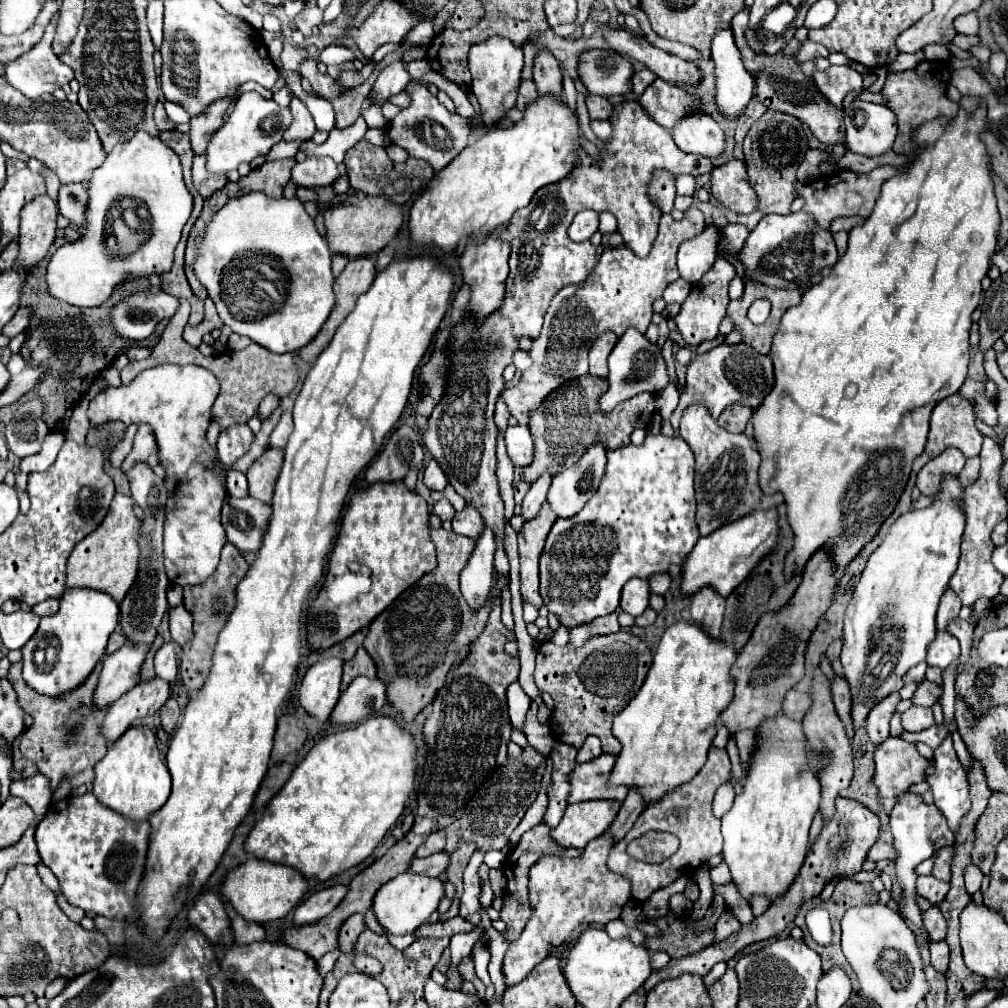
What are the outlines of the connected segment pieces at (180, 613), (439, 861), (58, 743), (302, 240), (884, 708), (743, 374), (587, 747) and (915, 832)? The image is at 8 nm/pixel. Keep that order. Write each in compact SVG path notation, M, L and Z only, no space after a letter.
M183 605L169 609L169 629L171 629L171 639L179 647L183 647L183 643L189 643L191 641L193 619L191 619L189 611Z
M439 851L435 855L429 855L429 857L423 857L423 859L413 859L409 871L429 875L429 877L439 877L441 873L447 871L449 861L451 861L451 853Z
M13 663L9 669L9 681L17 691L19 705L33 717L33 725L25 729L25 733L19 737L21 753L35 765L39 765L39 771L43 771L51 783L51 791L57 791L63 781L69 781L73 789L91 783L95 763L107 753L107 739L101 731L101 725L109 707L97 707L93 701L95 687L99 683L101 663L77 689L59 697L39 695L37 691L31 691L31 687L23 683L21 669L21 663Z
M258 191L229 199L207 223L193 271L213 299L221 321L229 325L231 331L247 335L257 345L279 355L299 351L311 343L335 305L331 251L297 197L273 199Z
M891 693L885 699L881 699L869 711L867 721L865 721L865 727L867 727L867 733L869 733L869 737L871 737L871 741L875 745L883 743L889 737L889 719L895 713L895 707L897 707L899 701L901 701L899 699L899 693Z
M723 343L715 349L711 349L705 355L697 355L689 369L687 369L687 383L685 391L680 394L679 405L670 417L670 423L678 431L681 413L685 407L691 403L705 403L709 413L719 419L719 415L725 411L727 405L731 403L743 403L749 405L751 409L757 409L767 393L773 389L773 363L769 355L759 355L753 347L747 345L729 345Z
M587 737L585 745L579 749L577 761L591 761L597 755L601 755L601 743L599 743L599 739L597 737Z
M903 793L901 795L901 801L897 803L897 807L893 807L891 815L889 815L891 823L891 833L895 837L895 843L893 843L893 849L895 849L895 857L893 857L893 865L895 865L895 875L897 875L897 883L901 887L901 905L899 905L899 915L911 923L917 931L923 931L925 939L929 939L925 927L923 927L923 921L921 921L921 915L923 911L919 909L917 905L917 891L915 891L915 881L917 881L917 865L925 859L929 859L936 850L954 844L955 835L949 831L947 827L947 821L943 819L943 815L939 813L937 807L933 805L927 805L921 801L919 795L913 795L913 793Z

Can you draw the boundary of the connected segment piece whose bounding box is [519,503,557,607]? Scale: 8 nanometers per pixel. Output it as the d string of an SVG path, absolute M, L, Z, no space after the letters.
M547 503L541 507L539 515L525 523L519 533L519 559L521 559L521 593L525 601L531 601L535 607L543 605L539 595L539 555L543 551L543 543L555 523L555 515L551 515L551 507Z

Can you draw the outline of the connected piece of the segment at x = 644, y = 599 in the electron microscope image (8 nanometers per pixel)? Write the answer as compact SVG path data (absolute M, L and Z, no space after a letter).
M643 579L627 581L627 587L623 587L621 593L621 609L633 617L639 617L647 607L649 607L649 583Z

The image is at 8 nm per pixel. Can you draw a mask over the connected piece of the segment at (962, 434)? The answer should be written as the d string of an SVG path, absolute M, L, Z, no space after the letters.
M959 393L943 399L931 413L931 429L929 429L929 439L927 439L927 445L925 445L925 451L915 459L913 463L913 473L917 473L929 459L937 457L941 451L945 451L947 447L955 445L967 459L969 457L977 457L979 451L981 451L981 443L983 443L983 435L975 429L973 425L975 421L975 413L973 413L973 407L969 405L969 401L965 397L961 397Z

